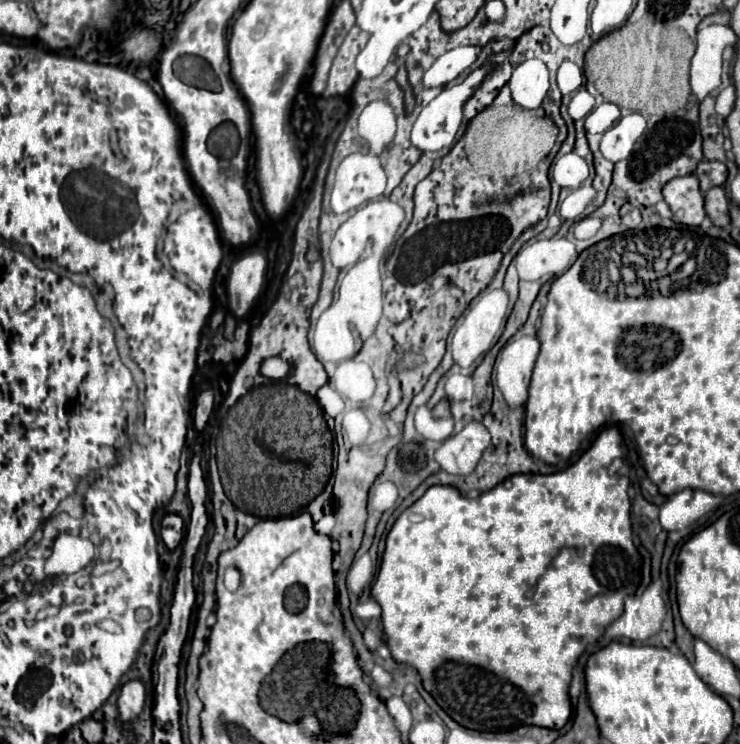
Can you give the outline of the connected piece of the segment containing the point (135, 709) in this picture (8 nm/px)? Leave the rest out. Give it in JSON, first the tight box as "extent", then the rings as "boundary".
{"extent":[118,679,146,723],"boundary":[[[134,679],[134,681],[128,681],[122,685],[120,697],[118,697],[118,711],[120,711],[120,719],[124,723],[136,719],[142,713],[144,695],[146,695],[146,689],[144,689],[142,679]]]}

